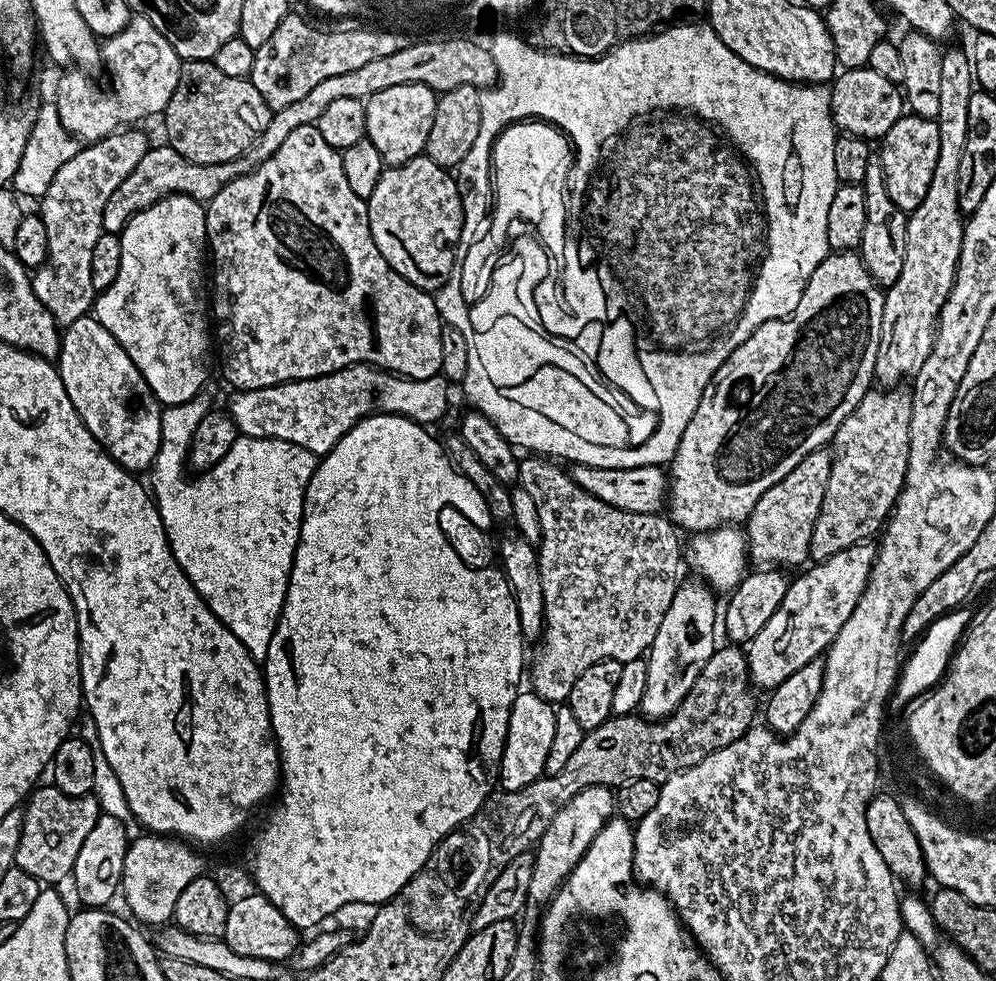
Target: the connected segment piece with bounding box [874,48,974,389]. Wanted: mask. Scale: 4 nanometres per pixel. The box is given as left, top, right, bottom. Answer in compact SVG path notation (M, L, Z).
M956 48L947 49L942 58L940 109L935 118L938 126L938 162L934 162L934 178L930 178L930 190L926 190L922 206L914 209L908 217L902 274L898 274L898 282L884 292L874 380L885 389L904 382L900 380L907 381L922 366L922 362L926 362L934 346L942 306L954 286L966 223L958 198L958 165L962 163L962 150L966 150L967 113L973 91L974 77L969 53L959 52Z

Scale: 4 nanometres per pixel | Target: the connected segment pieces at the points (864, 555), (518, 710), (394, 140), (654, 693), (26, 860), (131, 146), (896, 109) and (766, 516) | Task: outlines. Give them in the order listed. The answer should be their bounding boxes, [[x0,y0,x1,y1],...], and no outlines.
[[746,542,876,690],[498,691,556,792],[366,84,438,165],[639,582,718,721],[15,786,102,886],[31,126,150,326],[831,66,906,142],[746,447,832,570]]

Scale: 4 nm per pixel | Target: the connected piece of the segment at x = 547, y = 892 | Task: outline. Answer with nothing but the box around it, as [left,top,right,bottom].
[528,786,616,906]

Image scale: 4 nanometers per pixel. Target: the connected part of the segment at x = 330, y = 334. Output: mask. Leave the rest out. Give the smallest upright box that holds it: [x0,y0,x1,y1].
[204,124,446,389]

